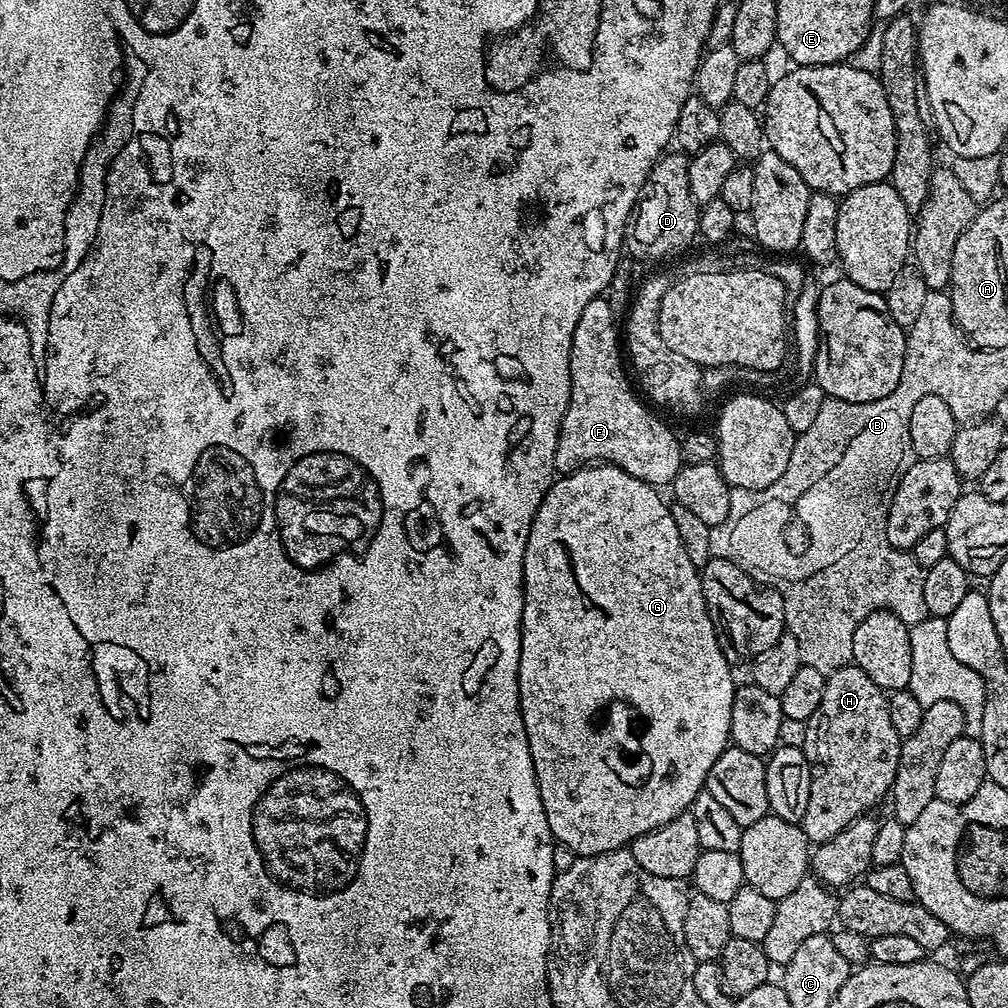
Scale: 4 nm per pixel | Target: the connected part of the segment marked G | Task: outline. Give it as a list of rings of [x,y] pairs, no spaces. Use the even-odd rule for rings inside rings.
[[[597,462],[591,466],[577,468],[574,472],[561,475],[553,479],[547,494],[542,498],[542,506],[538,506],[538,514],[534,514],[534,522],[530,526],[530,534],[526,542],[526,554],[524,555],[524,609],[522,610],[522,626],[520,627],[520,661],[518,662],[518,690],[520,691],[520,709],[522,710],[522,722],[526,726],[526,738],[530,742],[530,758],[534,762],[534,774],[538,782],[538,790],[542,798],[542,806],[546,810],[546,822],[550,822],[552,839],[557,844],[570,846],[577,857],[597,856],[603,852],[612,852],[615,848],[623,848],[631,845],[633,840],[642,834],[670,822],[670,818],[678,818],[678,814],[689,811],[694,798],[699,792],[705,791],[710,774],[710,766],[718,762],[724,749],[729,747],[732,735],[730,734],[730,710],[734,706],[734,694],[738,687],[737,681],[732,681],[733,665],[724,657],[722,646],[718,646],[718,638],[714,626],[710,622],[710,614],[706,610],[706,602],[702,598],[702,586],[700,574],[686,555],[686,549],[682,547],[682,538],[678,538],[678,526],[674,526],[672,509],[659,496],[657,489],[651,484],[634,478],[634,474],[626,474],[613,464]]]

